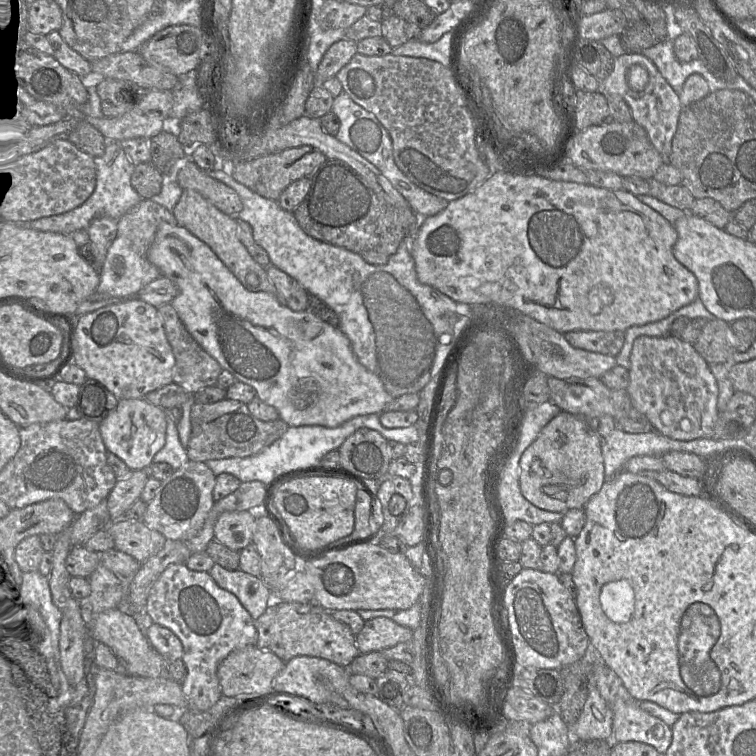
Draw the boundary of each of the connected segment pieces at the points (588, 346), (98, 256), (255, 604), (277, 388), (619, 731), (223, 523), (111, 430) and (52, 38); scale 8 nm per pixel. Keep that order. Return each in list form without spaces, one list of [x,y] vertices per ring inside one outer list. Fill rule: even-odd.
[[[571,331],[563,334],[571,346],[616,357],[625,341],[624,331]]]
[[[99,217],[91,221],[87,234],[93,246],[94,263],[98,270],[104,264],[108,249],[116,237],[117,220],[108,217]]]
[[[215,563],[210,576],[222,589],[237,597],[251,617],[256,620],[273,601],[273,593],[260,577],[238,570],[227,570]]]
[[[161,222],[147,257],[178,288],[171,304],[188,332],[236,381],[252,386],[258,398],[273,406],[290,427],[340,426],[362,415],[381,414],[393,398],[374,373],[355,358],[351,343],[338,328],[308,311],[292,311],[269,292],[247,290],[214,251],[186,228]]]
[[[595,665],[591,673],[591,686],[595,686],[613,713],[612,739],[614,742],[637,741],[653,746],[665,754],[672,743],[672,728],[661,719],[640,708],[639,702],[625,688],[621,679],[607,665]]]
[[[227,511],[217,518],[214,539],[233,551],[241,551],[253,542],[256,513],[254,511]]]
[[[145,398],[122,399],[99,423],[99,430],[108,452],[119,457],[131,471],[146,469],[153,463],[153,457],[165,444],[167,412]]]
[[[58,31],[43,33],[52,56],[67,70],[75,73],[79,78],[90,73],[90,62],[76,51],[72,50],[61,38]]]

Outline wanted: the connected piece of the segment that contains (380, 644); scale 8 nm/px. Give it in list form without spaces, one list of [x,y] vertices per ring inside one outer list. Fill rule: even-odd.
[[[375,617],[365,621],[361,631],[355,635],[360,653],[383,650],[400,642],[411,640],[413,631],[387,617]]]

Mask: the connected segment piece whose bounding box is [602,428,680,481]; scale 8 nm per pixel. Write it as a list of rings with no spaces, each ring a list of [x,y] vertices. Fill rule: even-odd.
[[[616,428],[602,439],[605,481],[623,470],[626,462],[635,456],[661,457],[665,453],[679,450],[679,440],[664,436],[656,431],[627,433]]]

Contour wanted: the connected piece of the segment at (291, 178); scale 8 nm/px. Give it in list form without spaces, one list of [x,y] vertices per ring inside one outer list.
[[[304,145],[252,160],[234,162],[231,167],[231,176],[258,195],[277,201],[287,186],[296,180],[310,176],[326,160],[327,157],[318,149]]]

